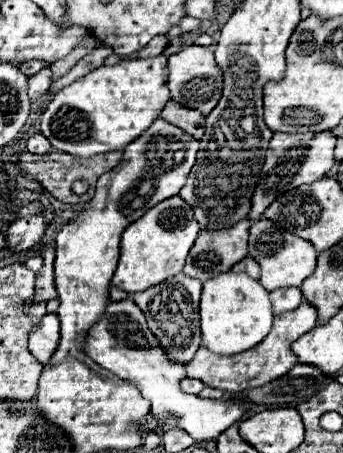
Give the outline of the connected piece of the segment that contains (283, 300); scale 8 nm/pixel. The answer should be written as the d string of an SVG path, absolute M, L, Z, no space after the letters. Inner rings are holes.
M288 287L280 291L270 291L270 301L272 301L274 315L280 315L280 313L296 309L304 301L304 297L300 287Z

